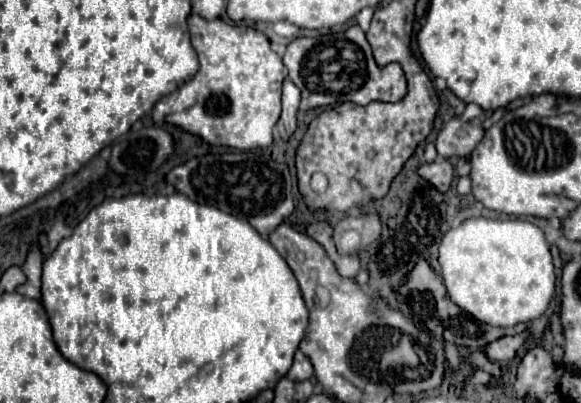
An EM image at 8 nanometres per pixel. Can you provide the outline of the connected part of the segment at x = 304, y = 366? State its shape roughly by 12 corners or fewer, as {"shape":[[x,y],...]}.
{"shape":[[300,350],[286,376],[294,382],[314,378],[314,368]]}

